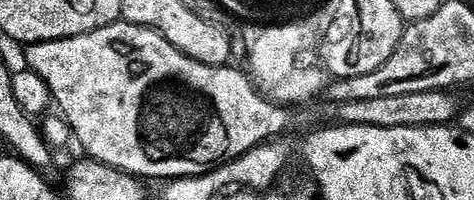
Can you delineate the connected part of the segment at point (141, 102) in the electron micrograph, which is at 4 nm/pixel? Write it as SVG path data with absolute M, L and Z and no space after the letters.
M117 21L111 23L108 27L103 27L97 31L91 31L85 35L79 35L73 39L59 39L58 41L50 41L49 43L33 43L27 48L28 51L24 55L27 70L38 73L38 77L42 77L46 81L46 85L50 89L55 106L59 114L67 120L72 128L72 134L75 140L84 146L83 153L89 160L96 160L110 166L115 170L124 171L128 175L137 176L141 180L162 179L161 181L169 181L180 178L190 178L192 176L208 174L215 170L216 167L222 166L224 163L230 162L232 159L240 158L243 155L255 152L256 146L263 139L275 140L282 131L287 132L290 126L297 122L301 127L308 121L313 121L315 125L321 126L327 123L341 123L347 126L369 126L380 128L406 128L406 127L442 127L451 124L457 118L458 107L456 109L456 99L451 90L447 91L427 91L426 93L403 94L400 97L382 97L377 100L369 101L350 101L350 102L333 102L328 101L326 105L316 103L305 106L303 109L292 110L287 107L281 107L264 98L257 91L252 83L251 78L243 70L235 71L235 66L225 65L215 67L214 65L202 65L202 61L194 61L190 57L186 57L186 53L182 53L174 45L170 45L166 41L166 37L162 37L156 31L151 31L149 27L139 27L133 23L125 23Z

